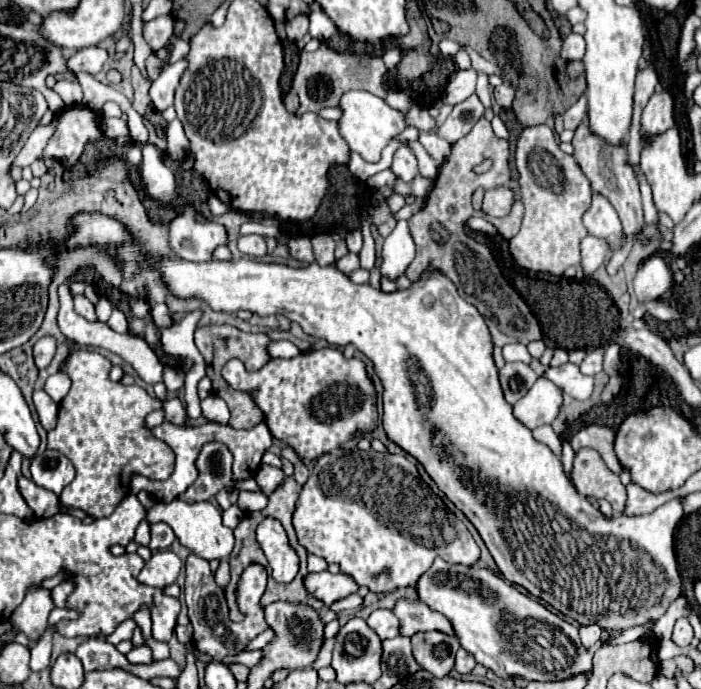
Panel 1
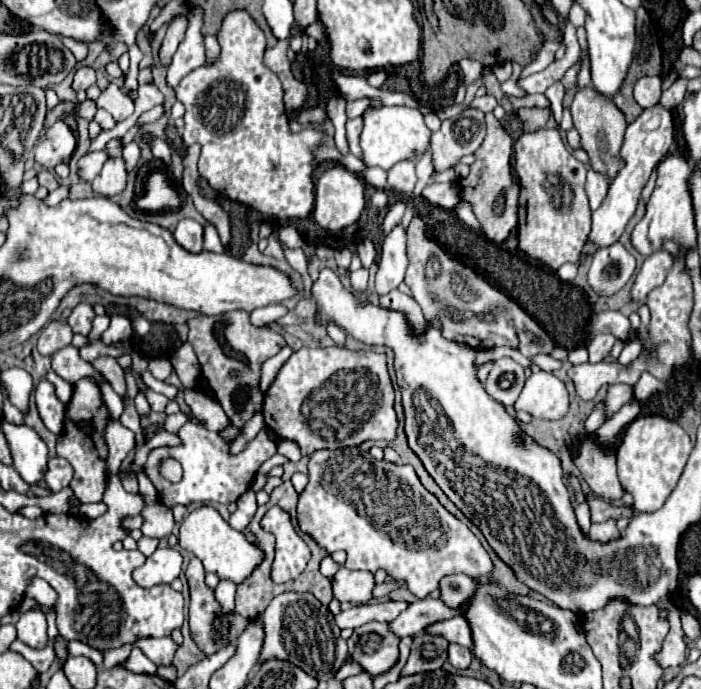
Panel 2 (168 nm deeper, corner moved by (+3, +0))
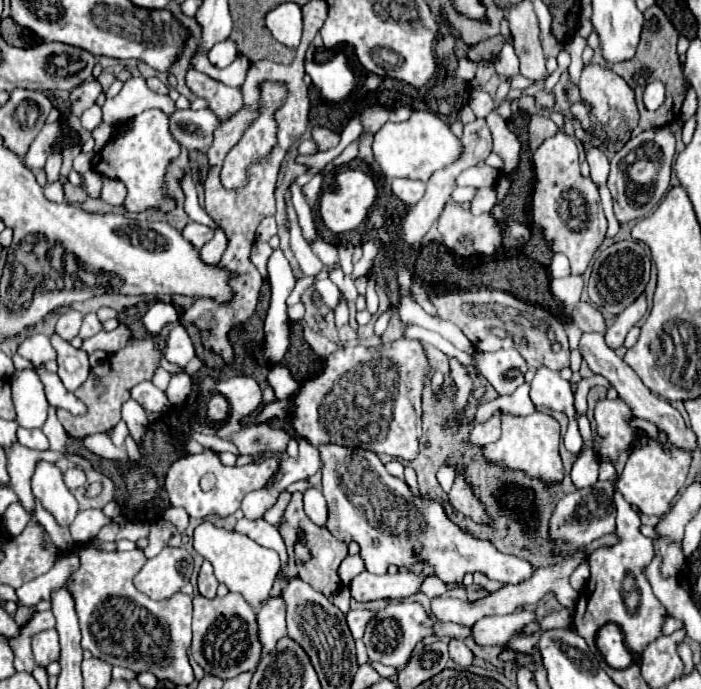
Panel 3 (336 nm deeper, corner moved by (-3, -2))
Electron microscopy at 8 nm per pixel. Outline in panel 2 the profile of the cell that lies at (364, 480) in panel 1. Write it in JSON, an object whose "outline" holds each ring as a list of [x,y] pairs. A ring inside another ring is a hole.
{"outline":[[[347,447],[347,449],[337,449],[337,451],[329,451],[329,449],[321,449],[321,451],[315,451],[309,459],[309,483],[307,487],[301,491],[299,495],[299,505],[297,505],[297,521],[299,521],[299,529],[303,533],[307,533],[313,541],[317,541],[319,547],[323,547],[327,553],[333,553],[333,551],[345,551],[347,553],[347,569],[359,569],[359,571],[369,571],[369,573],[375,573],[377,569],[385,569],[389,577],[393,577],[395,581],[401,581],[407,585],[407,589],[417,595],[419,599],[427,597],[431,591],[437,591],[439,587],[439,579],[443,575],[451,575],[451,573],[465,573],[469,577],[475,577],[475,579],[481,579],[485,575],[491,573],[493,565],[491,565],[491,559],[487,555],[487,551],[483,549],[481,541],[469,531],[469,527],[465,523],[461,523],[457,517],[453,517],[439,501],[435,495],[431,495],[419,481],[415,469],[411,465],[395,465],[395,463],[389,463],[389,461],[377,461],[375,457],[369,457],[369,453],[363,453],[359,447]]]}

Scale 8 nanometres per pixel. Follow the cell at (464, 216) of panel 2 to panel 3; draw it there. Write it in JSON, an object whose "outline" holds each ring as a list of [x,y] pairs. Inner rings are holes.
{"outline":[[[495,187],[479,189],[477,197],[471,201],[469,207],[473,207],[473,211],[477,211],[477,213],[485,213],[485,211],[491,211],[495,207],[495,201],[497,201],[497,189]]]}

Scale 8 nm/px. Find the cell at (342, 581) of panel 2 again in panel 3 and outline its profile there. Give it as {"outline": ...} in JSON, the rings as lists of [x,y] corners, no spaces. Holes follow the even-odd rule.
{"outline":[[[401,569],[393,575],[373,575],[369,571],[359,573],[351,581],[351,595],[357,601],[375,601],[375,599],[405,599],[419,593],[423,575]]]}

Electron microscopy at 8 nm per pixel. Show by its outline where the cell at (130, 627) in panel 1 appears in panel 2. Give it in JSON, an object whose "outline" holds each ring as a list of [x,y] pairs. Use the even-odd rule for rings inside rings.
{"outline":[[[170,636],[159,639],[141,638],[134,643],[134,646],[139,647],[158,666],[172,664],[174,654],[178,649],[177,644]]]}

